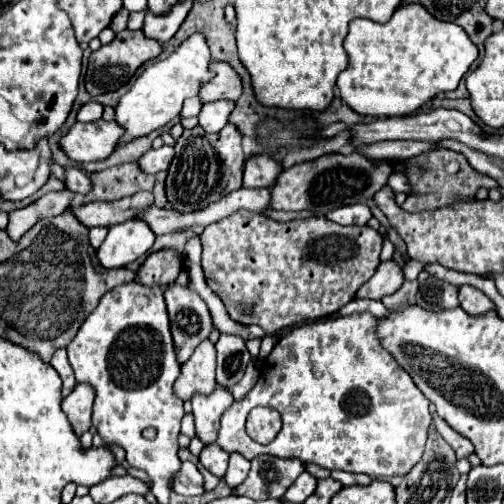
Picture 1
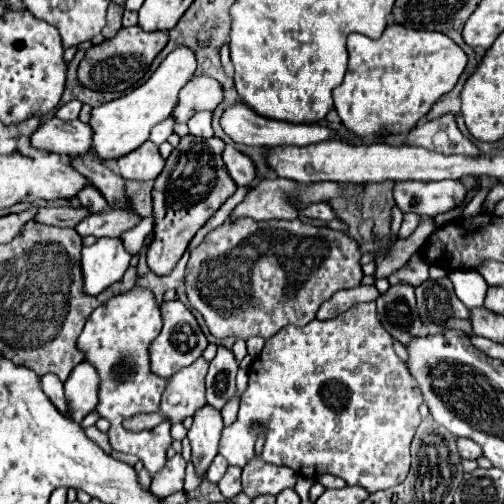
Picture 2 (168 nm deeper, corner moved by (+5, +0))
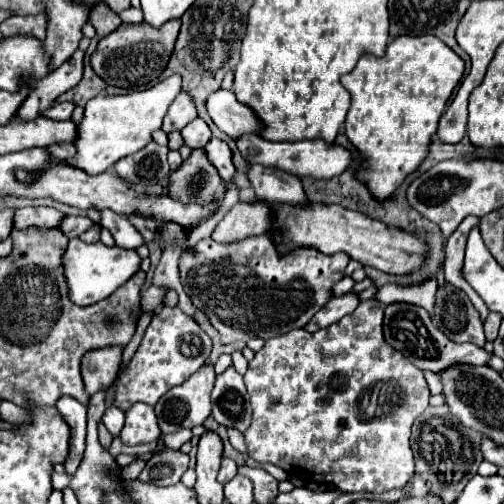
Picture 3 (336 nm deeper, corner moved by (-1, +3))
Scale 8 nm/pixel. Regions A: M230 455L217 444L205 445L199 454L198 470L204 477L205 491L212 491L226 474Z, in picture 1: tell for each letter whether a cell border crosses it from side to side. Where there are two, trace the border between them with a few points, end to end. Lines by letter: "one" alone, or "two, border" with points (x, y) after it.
A: two, border (199, 463), (209, 470), (219, 479)

